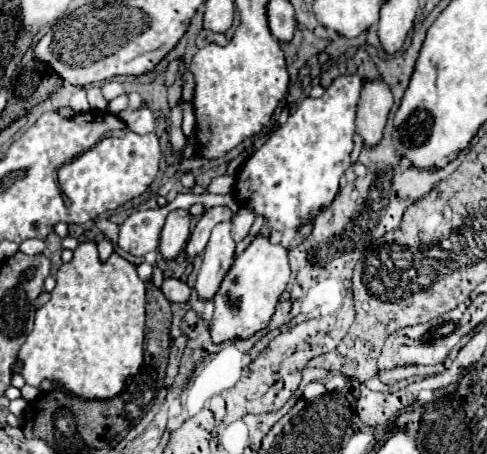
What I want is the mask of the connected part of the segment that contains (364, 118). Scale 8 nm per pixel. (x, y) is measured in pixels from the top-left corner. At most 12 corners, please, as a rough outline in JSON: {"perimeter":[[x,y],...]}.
{"perimeter":[[382,78],[362,86],[356,118],[366,144],[380,142],[390,108]]}

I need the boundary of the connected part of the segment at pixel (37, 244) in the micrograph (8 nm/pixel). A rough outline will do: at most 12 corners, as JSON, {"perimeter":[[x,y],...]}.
{"perimeter":[[40,238],[20,244],[20,250],[30,256],[40,254],[46,244]]}

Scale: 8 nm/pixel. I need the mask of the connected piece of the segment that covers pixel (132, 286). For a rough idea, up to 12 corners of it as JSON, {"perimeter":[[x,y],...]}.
{"perimeter":[[82,242],[22,376],[106,400],[142,366],[144,282]]}

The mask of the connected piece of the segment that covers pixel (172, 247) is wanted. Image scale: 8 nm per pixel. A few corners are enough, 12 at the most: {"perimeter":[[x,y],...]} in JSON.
{"perimeter":[[188,210],[168,214],[160,234],[160,252],[174,260],[190,236]]}

